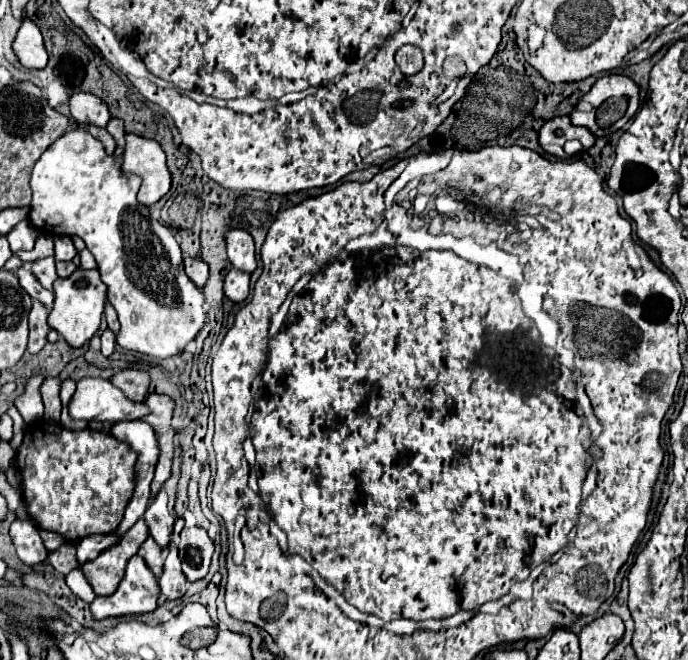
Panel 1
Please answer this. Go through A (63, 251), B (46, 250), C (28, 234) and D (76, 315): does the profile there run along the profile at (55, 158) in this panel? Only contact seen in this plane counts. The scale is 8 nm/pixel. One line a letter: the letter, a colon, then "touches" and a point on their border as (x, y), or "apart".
A: touches (62, 234)
B: touches (46, 235)
C: touches (34, 225)
D: touches (103, 282)

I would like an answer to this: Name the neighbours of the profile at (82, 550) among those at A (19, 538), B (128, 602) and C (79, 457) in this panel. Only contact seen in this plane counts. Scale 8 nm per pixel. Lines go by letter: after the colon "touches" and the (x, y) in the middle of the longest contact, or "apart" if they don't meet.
A: apart
B: apart
C: touches (94, 534)

